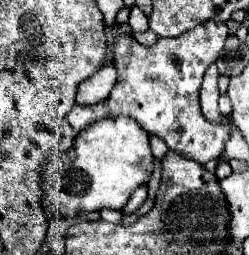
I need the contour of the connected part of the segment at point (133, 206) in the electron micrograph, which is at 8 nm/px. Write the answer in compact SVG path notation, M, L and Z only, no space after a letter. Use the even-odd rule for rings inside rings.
M141 186L141 188L137 188L133 194L131 194L131 198L129 198L129 202L125 204L125 208L123 208L123 214L131 214L131 212L135 212L143 202L145 202L145 198L147 198L147 186Z

